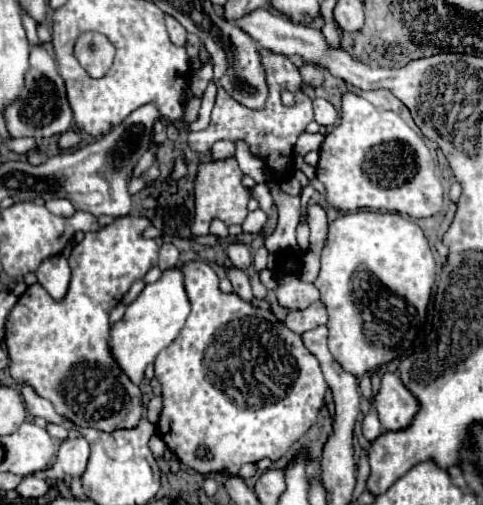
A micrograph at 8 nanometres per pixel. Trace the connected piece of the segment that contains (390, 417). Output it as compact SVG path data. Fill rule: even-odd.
M385 374L381 380L381 390L373 400L377 408L383 430L399 432L411 426L415 414L419 412L419 400L405 388L399 376Z

